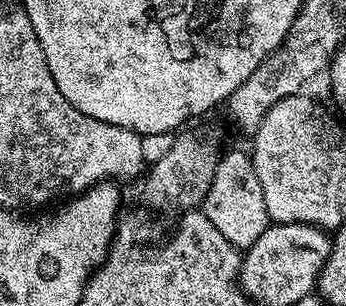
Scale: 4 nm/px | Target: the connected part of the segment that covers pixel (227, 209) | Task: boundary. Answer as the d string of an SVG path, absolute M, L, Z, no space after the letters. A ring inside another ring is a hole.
M234 150L219 159L213 186L203 202L202 211L224 238L239 250L249 249L271 225L253 157L247 151Z

